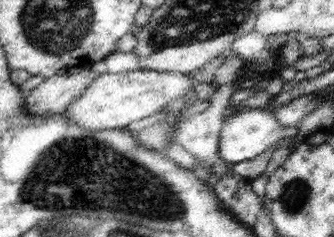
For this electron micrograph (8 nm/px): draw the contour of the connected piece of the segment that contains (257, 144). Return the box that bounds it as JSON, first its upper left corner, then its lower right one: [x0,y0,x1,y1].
[218,108,298,164]

